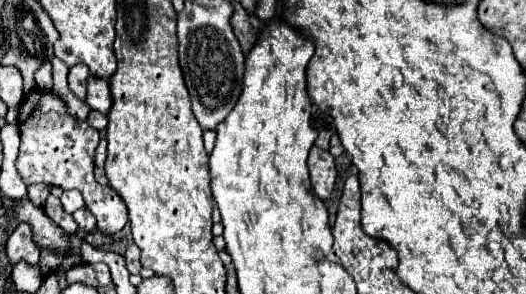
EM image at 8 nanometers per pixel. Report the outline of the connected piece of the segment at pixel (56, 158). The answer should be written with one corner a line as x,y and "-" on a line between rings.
40,89
24,95
18,105
18,129
20,153
16,169
26,185
44,183
60,189
78,189
84,195
86,207
98,219
98,229
106,235
118,233
128,223
126,205
120,195
108,185
98,185
94,179
94,151
100,141
98,131
86,121
76,121
58,95

